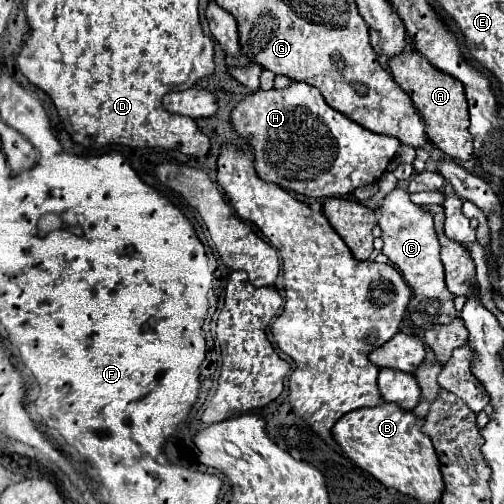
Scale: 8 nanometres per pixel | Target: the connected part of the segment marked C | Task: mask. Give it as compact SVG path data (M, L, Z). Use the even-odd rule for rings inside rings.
M394 188L384 198L382 208L378 210L378 224L382 228L384 240L382 254L390 258L392 266L402 274L402 278L414 292L414 298L408 304L412 324L416 328L428 330L436 324L450 324L454 318L458 318L458 312L454 308L454 294L450 294L444 282L444 266L440 262L440 244L434 232L432 216L416 206L406 190Z

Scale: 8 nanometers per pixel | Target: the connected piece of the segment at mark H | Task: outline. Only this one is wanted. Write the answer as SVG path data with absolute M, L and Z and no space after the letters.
M304 82L246 96L232 110L230 124L252 146L256 174L262 180L308 198L346 196L360 186L380 180L400 146L400 140L374 134L328 108L322 94Z

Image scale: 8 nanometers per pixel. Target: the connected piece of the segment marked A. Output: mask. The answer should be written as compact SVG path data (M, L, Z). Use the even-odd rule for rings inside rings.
M404 52L392 58L390 72L392 72L392 78L398 82L398 86L410 96L418 114L422 116L430 142L434 142L444 154L452 158L470 160L472 136L468 132L468 102L464 96L464 86L456 78L430 66L426 58L420 58L420 54L414 54L414 52Z

